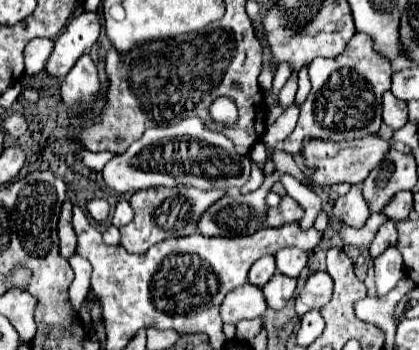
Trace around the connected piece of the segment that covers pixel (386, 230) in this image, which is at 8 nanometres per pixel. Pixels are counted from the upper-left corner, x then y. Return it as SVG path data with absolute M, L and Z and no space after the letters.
M387 219L379 227L379 231L377 231L377 235L375 235L373 243L371 243L371 249L369 249L371 257L377 257L379 253L383 253L387 247L391 247L395 243L397 243L397 229L395 229L395 223L391 219Z

